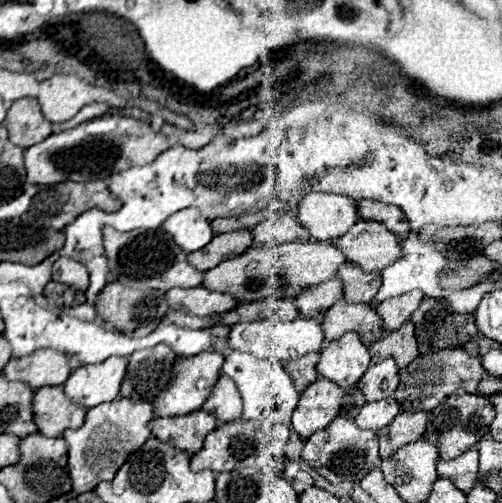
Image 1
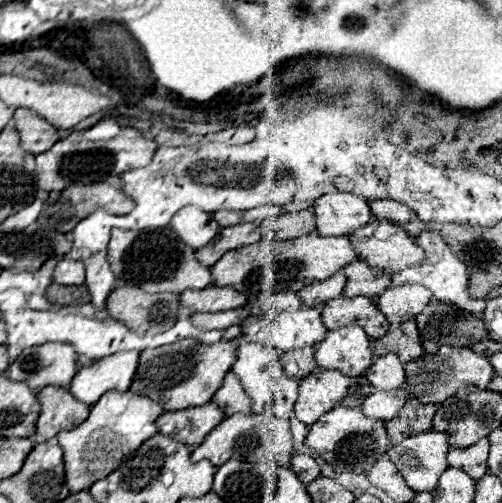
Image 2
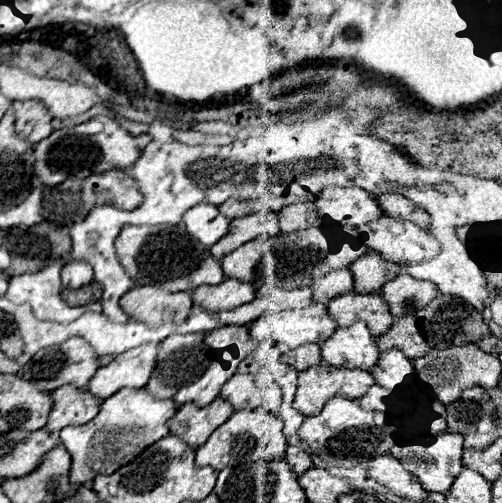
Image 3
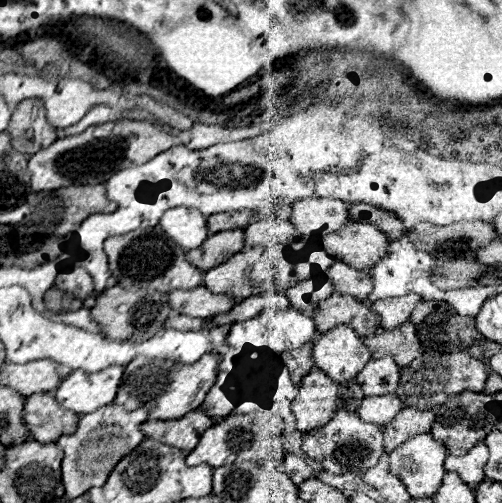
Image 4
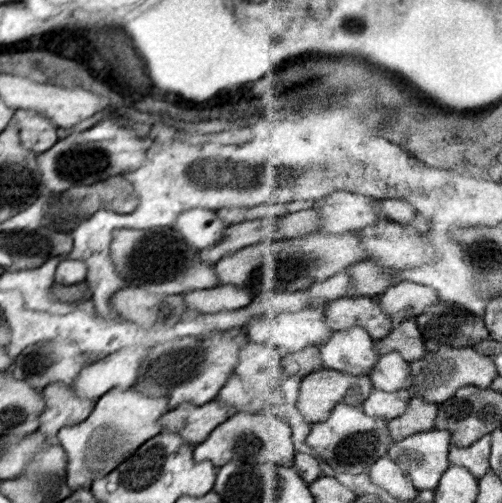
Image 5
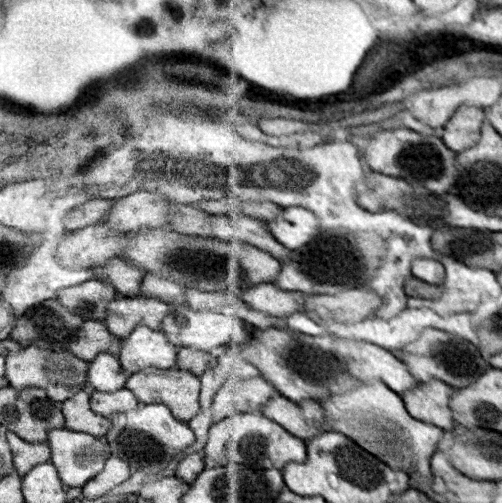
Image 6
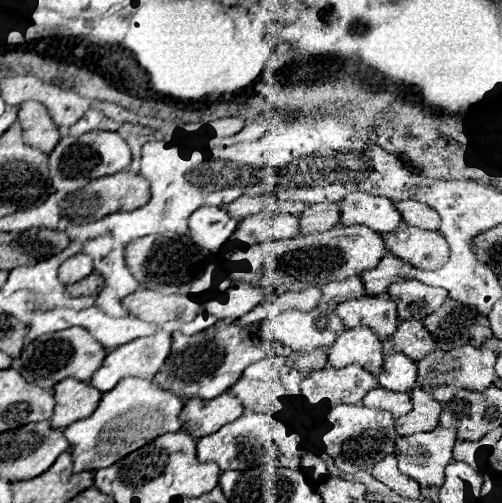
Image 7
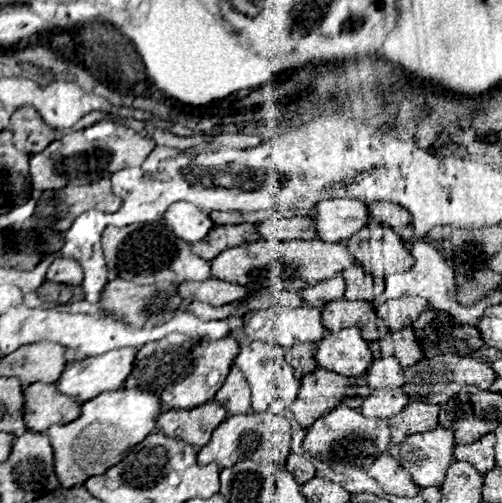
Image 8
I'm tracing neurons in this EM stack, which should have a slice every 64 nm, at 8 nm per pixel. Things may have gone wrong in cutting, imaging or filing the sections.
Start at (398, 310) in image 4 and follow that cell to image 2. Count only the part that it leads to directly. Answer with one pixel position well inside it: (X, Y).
(403, 303)

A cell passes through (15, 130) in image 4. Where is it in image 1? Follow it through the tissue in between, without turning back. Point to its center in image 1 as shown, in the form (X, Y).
(27, 129)

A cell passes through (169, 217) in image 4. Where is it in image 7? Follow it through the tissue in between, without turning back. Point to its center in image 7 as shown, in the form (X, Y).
(210, 227)

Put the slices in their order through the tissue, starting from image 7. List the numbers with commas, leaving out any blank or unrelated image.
7, 6, 3, 5, 2, 8, 1, 4

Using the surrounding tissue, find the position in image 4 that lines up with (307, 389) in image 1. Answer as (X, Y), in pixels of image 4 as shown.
(305, 380)

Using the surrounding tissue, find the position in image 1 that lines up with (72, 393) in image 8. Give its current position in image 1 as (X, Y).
(82, 396)

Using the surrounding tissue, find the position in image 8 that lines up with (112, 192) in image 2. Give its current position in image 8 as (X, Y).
(107, 191)

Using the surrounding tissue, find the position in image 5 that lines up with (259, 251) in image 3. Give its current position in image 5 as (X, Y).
(260, 256)

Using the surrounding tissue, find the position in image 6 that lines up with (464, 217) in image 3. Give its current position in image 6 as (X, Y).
(37, 222)

